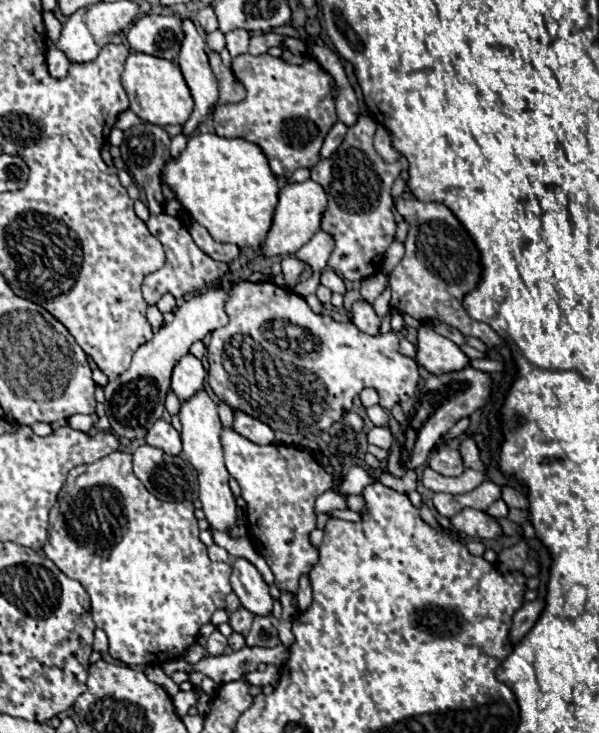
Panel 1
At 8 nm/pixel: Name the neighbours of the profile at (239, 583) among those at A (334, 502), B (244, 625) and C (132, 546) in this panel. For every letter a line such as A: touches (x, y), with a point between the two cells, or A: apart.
A: apart
B: touches (248, 610)
C: touches (229, 577)

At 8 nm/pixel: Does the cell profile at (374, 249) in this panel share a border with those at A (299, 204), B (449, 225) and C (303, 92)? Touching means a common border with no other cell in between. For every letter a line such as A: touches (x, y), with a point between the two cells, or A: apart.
A: touches (326, 199)
B: touches (393, 207)
C: touches (316, 163)

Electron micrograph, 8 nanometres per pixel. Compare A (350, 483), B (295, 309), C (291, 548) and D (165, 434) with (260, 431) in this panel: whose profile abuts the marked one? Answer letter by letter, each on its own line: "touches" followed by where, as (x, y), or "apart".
A: apart
B: touches (256, 418)
C: touches (249, 439)
D: apart

